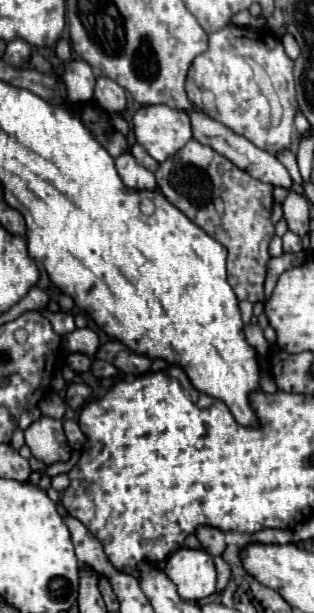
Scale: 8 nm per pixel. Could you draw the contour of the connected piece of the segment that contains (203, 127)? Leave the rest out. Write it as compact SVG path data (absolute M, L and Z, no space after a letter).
M193 112L193 114L191 114L191 126L195 128L195 140L199 140L201 144L207 144L207 146L211 146L211 148L215 148L219 154L227 156L235 166L239 166L241 170L245 170L249 176L253 176L253 178L257 178L257 180L261 180L261 182L267 182L267 184L271 184L271 186L281 186L281 188L285 188L285 190L291 190L291 188L293 188L293 180L291 180L287 168L285 168L273 154L255 148L247 138L237 136L237 134L231 132L227 126L219 124L217 120L209 118L209 116L203 114L203 112Z

